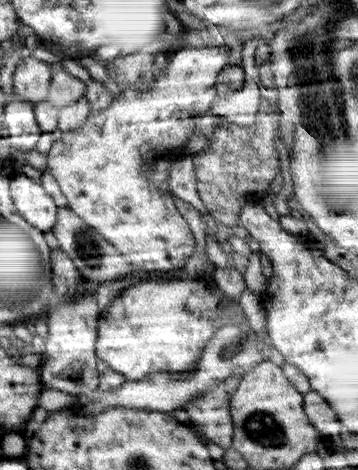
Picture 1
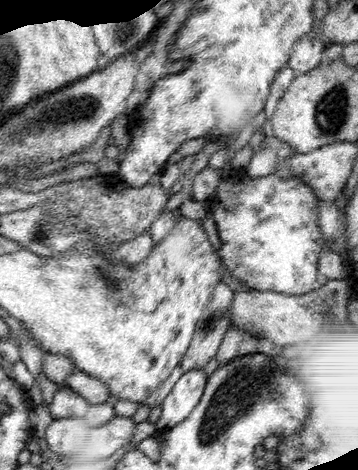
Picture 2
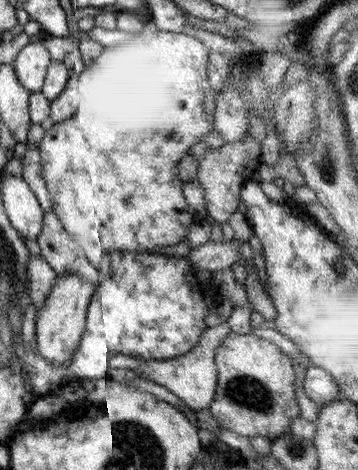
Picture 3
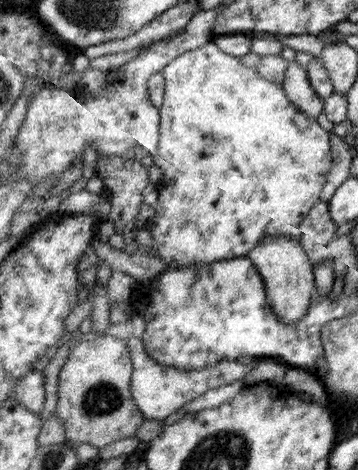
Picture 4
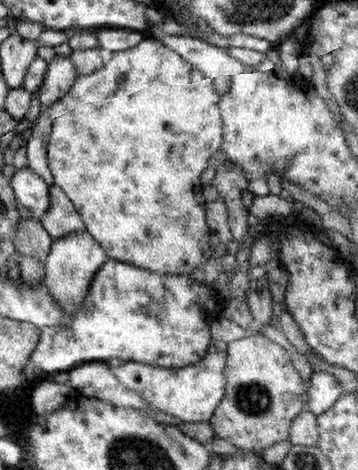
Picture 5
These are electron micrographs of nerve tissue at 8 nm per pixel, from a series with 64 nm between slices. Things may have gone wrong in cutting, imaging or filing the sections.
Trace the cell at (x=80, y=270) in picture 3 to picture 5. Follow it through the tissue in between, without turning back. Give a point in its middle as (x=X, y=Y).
(x=62, y=219)

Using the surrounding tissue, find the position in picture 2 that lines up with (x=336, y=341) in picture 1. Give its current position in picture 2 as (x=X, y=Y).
(x=243, y=44)

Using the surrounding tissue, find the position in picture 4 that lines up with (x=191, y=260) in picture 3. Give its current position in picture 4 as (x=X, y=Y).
(x=152, y=268)

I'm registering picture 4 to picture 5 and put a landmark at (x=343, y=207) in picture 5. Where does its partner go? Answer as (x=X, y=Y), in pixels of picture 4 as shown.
(x=15, y=204)

